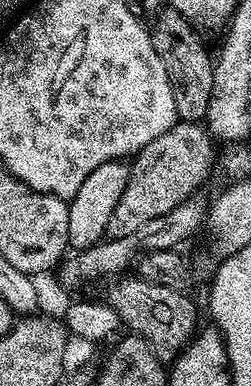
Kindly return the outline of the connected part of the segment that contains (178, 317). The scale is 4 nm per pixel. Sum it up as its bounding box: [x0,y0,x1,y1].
[106,276,196,362]

